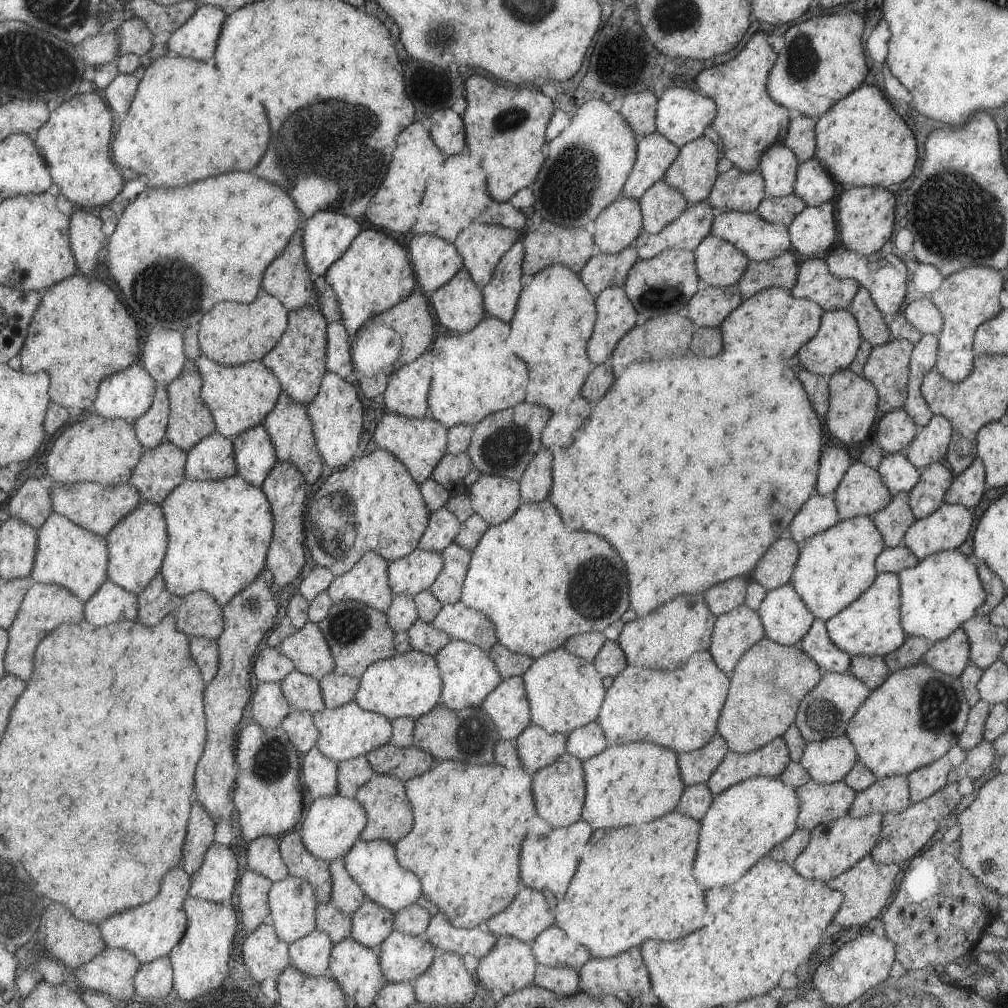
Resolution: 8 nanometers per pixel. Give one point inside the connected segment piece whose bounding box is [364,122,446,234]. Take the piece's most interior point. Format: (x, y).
(394, 205)

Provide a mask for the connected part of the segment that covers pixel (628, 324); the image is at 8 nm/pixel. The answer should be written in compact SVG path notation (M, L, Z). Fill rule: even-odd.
M623 287L604 288L594 300L596 319L586 342L586 355L593 366L607 363L617 341L635 326L635 309Z

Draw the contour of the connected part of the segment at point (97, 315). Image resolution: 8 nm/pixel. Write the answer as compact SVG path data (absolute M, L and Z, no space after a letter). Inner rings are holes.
M78 273L43 292L41 307L30 326L24 350L19 354L21 368L28 373L45 371L52 376L52 402L68 409L92 410L100 392L101 381L140 360L137 358L142 354L137 321L109 284L98 277L90 278L90 275Z

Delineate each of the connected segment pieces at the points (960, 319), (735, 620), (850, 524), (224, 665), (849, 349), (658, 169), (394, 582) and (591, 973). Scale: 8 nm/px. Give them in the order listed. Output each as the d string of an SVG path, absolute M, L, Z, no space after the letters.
M968 266L963 270L944 277L941 284L930 294L929 300L941 313L943 326L937 336L938 347L934 370L947 381L960 383L969 376L974 359L973 337L975 329L985 321L992 319L1002 308L999 306L997 296L1003 289L1004 280L998 270L989 267Z
M744 604L716 617L709 652L721 672L733 672L741 655L764 637L759 615Z
M860 516L837 521L831 528L810 536L799 546L800 551L789 583L815 619L828 621L829 618L843 610L848 604L851 604L871 586L873 579L878 573L874 567L875 557L884 548L883 539L870 517Z
M260 574L253 584L239 593L223 607L225 628L217 640L220 644L220 672L208 684L205 695L206 719L208 722L208 742L196 772L196 797L213 816L217 824L233 818L235 802L233 794L240 774L240 762L235 756L235 736L239 724L245 716L245 706L251 702L249 672L254 672L253 656L259 650L265 634L275 626L277 618L277 598L275 586Z
M848 309L824 311L820 318L818 331L813 335L813 338L810 338L799 348L796 354L801 368L830 377L834 372L848 368L853 357L857 354L861 341L856 320Z
M656 130L638 138L636 159L622 186L621 196L637 201L656 180L663 178L665 170L677 155L677 146Z
M412 550L408 555L388 561L387 576L393 595L412 597L429 589L444 564L440 553Z
M629 947L612 958L590 958L578 970L579 983L578 991L587 994L589 997L599 999L601 996L611 995L611 990L623 990L623 992L652 992L649 973L643 964L640 947Z

